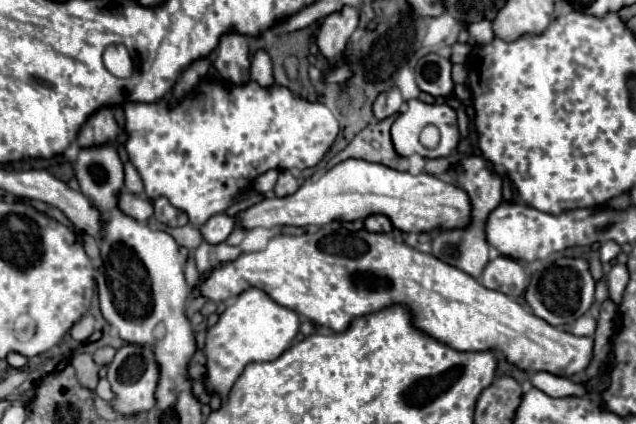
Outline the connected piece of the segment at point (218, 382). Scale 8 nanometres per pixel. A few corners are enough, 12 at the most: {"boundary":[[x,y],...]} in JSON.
{"boundary":[[244,290],[208,328],[206,388],[226,402],[248,362],[298,334],[296,312]]}

